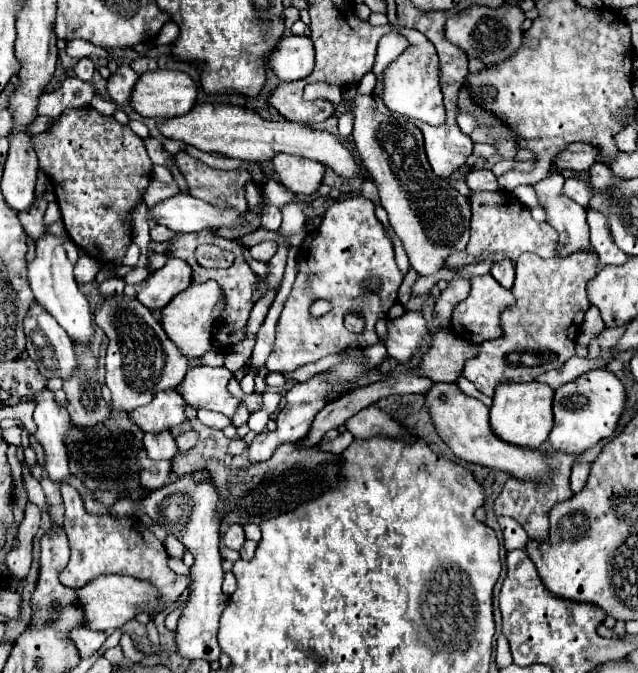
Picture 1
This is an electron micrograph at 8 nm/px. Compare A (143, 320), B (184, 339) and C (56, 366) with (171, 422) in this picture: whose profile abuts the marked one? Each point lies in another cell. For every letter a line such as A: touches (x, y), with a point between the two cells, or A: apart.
A: touches (152, 397)
B: apart
C: apart

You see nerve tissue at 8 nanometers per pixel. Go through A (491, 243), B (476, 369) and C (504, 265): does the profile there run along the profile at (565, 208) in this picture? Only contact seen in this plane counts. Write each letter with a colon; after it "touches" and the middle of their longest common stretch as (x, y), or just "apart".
A: touches (556, 234)
B: touches (574, 253)
C: apart

